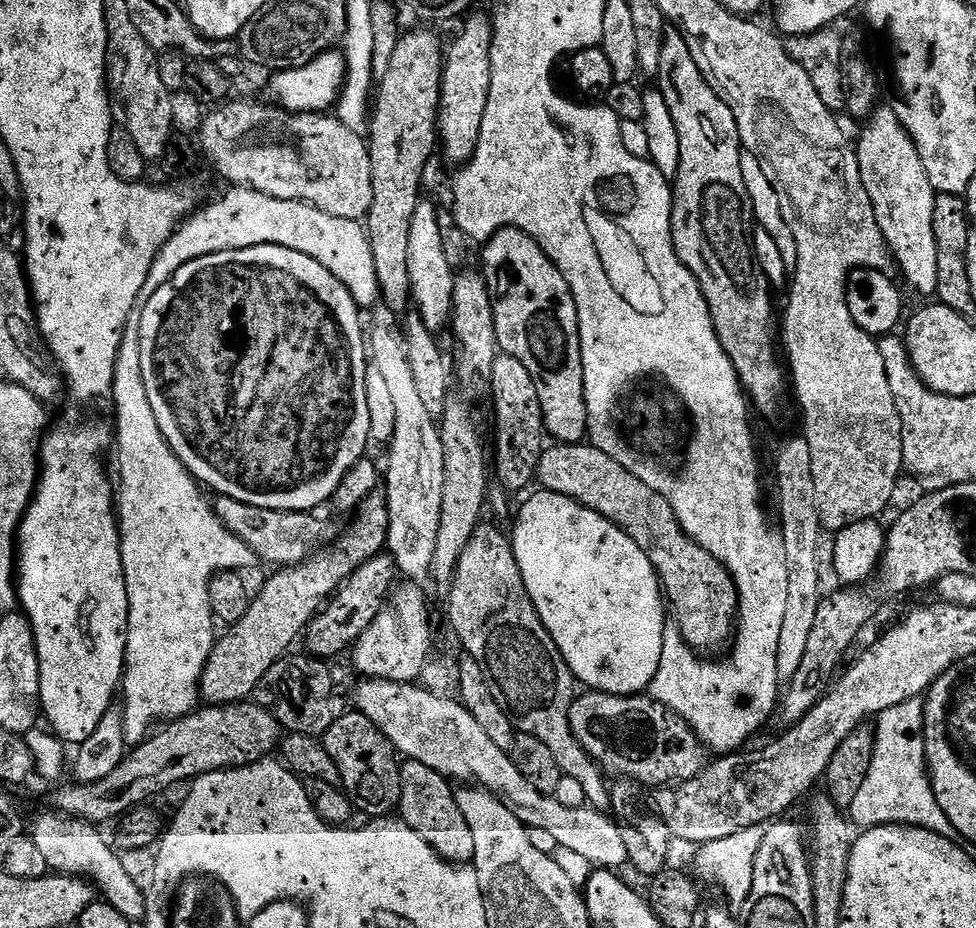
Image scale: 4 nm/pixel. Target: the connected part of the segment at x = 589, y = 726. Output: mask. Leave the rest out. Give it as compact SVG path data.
M588 690L577 695L576 701L570 706L568 717L574 738L578 738L582 750L586 750L586 754L598 762L605 777L634 780L641 786L667 786L694 778L706 767L706 745L698 739L696 731L674 710L659 704L651 695L615 696L609 692Z

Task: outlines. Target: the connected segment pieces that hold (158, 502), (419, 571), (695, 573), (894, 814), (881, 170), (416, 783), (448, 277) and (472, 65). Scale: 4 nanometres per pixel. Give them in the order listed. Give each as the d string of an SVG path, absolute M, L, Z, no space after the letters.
M130 322L124 328L114 370L114 384L114 453L116 452L116 464L120 467L118 523L122 570L128 595L128 637L124 651L122 711L124 737L129 746L135 746L147 740L161 722L171 722L196 711L202 700L200 679L212 647L218 639L218 621L212 613L211 600L208 597L213 577L222 572L245 570L244 568L250 567L252 563L257 563L258 557L250 546L246 546L246 542L228 531L228 527L216 515L213 501L204 497L205 489L166 442L158 426L158 418L154 418L150 394L146 394L146 378L142 378L139 323Z
M380 304L373 309L371 316L372 328L370 324L368 332L370 358L385 376L385 383L388 383L397 411L394 434L388 446L390 452L388 454L388 488L386 487L388 497L388 542L386 548L396 559L399 575L401 577L409 576L412 579L409 581L420 582L416 580L429 579L432 576L434 550L438 546L438 522L442 522L442 482L444 481L445 454L442 449L439 423L436 417L428 413L427 407L420 400L419 389L416 389L404 338L397 330L397 313Z
M556 442L545 447L544 453L540 455L540 464L537 467L535 479L543 491L562 494L566 498L602 514L602 518L614 522L614 526L618 526L623 532L630 534L630 538L634 538L634 542L638 542L638 546L642 546L642 554L646 554L646 558L650 558L657 576L660 577L660 587L666 597L667 607L670 609L671 615L672 612L676 615L673 616L674 623L679 626L684 641L690 647L695 648L697 653L711 653L708 652L711 648L716 648L719 644L724 643L727 645L733 639L736 621L740 615L740 595L736 589L734 578L728 573L726 566L722 566L722 562L718 562L718 558L714 558L714 554L710 554L710 550L702 550L702 546L698 546L698 542L694 542L684 533L674 514L674 506L670 506L670 502L666 502L666 498L662 498L662 494L658 494L658 490L650 490L650 486L646 486L646 482L642 482L642 478L634 478L634 474L630 474L630 470L626 470L626 466L614 462L614 458L610 458L610 454L602 454L602 450L595 448L591 442L578 444Z
M907 700L881 712L874 724L876 745L870 762L870 774L862 790L854 797L850 819L857 829L867 830L883 824L907 824L925 828L947 840L959 841L958 830L946 818L932 789L928 759L924 757L924 700Z
M877 107L863 128L860 144L855 145L858 166L895 267L900 267L905 282L914 291L928 298L935 297L938 286L938 242L934 242L934 202L938 193L930 178L926 178L926 166L922 166L922 158L910 134L896 117L895 107Z
M405 759L400 765L400 781L399 819L409 824L449 864L472 864L474 834L470 834L462 810L458 810L456 792L451 788L449 777L438 774L438 770L430 770L430 766L422 766L422 762Z
M424 198L418 210L414 210L414 222L410 222L410 286L415 311L420 313L422 322L426 322L431 332L440 334L452 318L456 272L446 262L445 248L438 231L437 209L436 204L432 205L428 198Z
M476 16L463 21L460 37L447 49L444 77L440 87L440 122L438 144L442 156L455 166L463 166L471 160L482 134L482 118L486 118L486 102L490 98L492 77L492 26L487 19Z

